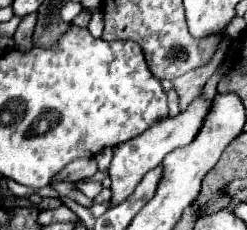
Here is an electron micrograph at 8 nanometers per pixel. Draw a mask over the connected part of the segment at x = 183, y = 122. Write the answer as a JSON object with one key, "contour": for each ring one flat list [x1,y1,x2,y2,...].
{"contour":[[198,96,184,112,180,112,178,116,174,118,166,118,154,126,150,126,146,132,142,132,140,136,136,136,134,140,128,140,126,144,118,144,114,146,114,158,112,158,112,164,110,164,110,180,112,180,112,198,110,198,110,208,122,204,132,192,134,188,140,184,142,176,150,170,150,168,156,168,166,154,170,154,174,148,180,148,180,146,186,146,194,140,194,136,198,134,200,126,202,126,202,120,206,116,210,108,210,102,206,102,202,96]]}

